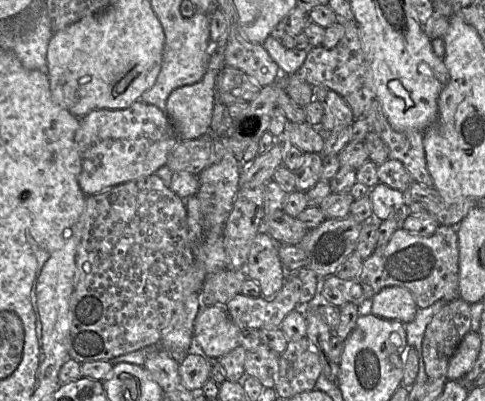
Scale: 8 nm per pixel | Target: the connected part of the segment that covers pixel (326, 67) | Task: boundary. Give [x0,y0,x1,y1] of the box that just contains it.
[295,16,376,118]

